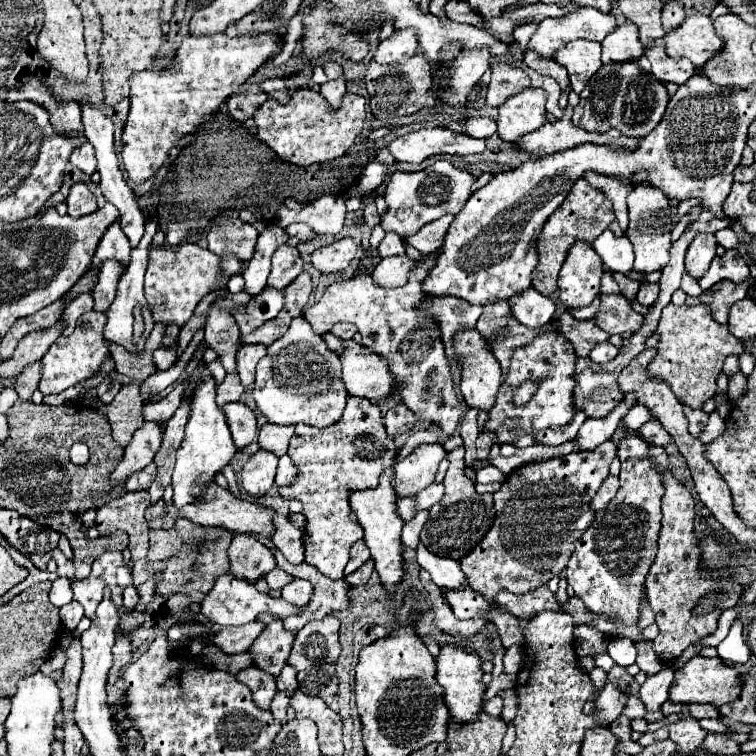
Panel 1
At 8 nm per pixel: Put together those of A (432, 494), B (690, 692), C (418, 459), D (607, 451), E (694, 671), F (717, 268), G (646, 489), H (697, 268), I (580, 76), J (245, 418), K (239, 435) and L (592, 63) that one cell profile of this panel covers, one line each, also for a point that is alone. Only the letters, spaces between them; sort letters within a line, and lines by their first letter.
A
B E
C
D
F
G
H
I L
J K

